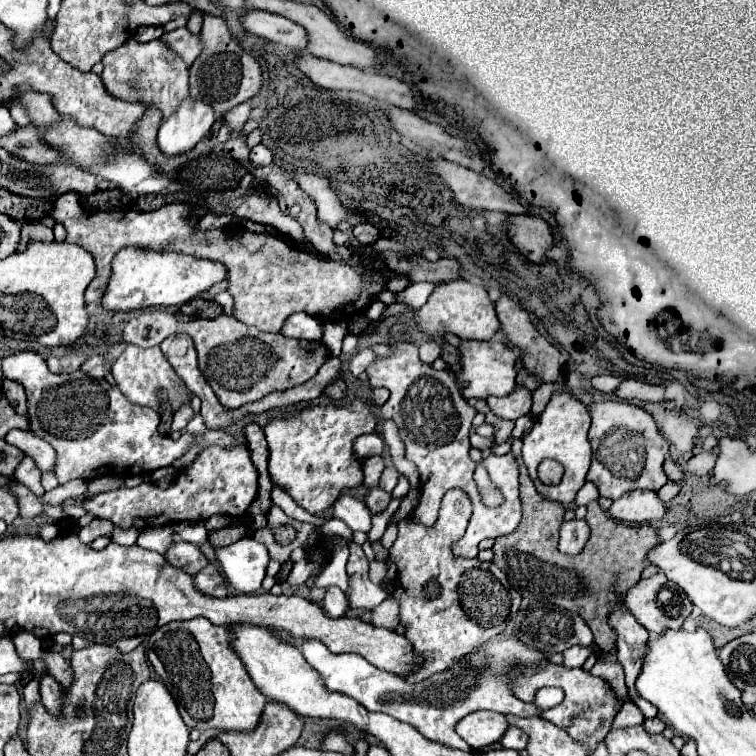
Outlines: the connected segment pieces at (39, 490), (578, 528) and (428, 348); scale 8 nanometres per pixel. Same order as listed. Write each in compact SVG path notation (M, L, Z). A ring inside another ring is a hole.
M24 456L24 462L20 462L20 466L16 468L14 478L16 478L20 484L24 484L26 488L30 488L38 498L44 496L44 488L42 488L42 484L40 484L40 470L38 470L38 466L32 462L32 458Z
M574 518L574 520L562 524L558 548L570 556L576 556L576 554L580 554L580 550L584 550L588 538L590 538L590 526L586 524L586 520Z
M432 340L432 342L424 342L420 344L420 358L426 362L426 364L432 364L436 358L442 358L442 344L440 340Z

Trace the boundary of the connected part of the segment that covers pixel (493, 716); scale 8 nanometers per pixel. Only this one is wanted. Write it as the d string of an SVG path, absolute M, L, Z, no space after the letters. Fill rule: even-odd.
M488 710L468 714L456 724L458 736L476 750L498 742L506 732L506 728L508 728L506 718L502 714L488 712Z

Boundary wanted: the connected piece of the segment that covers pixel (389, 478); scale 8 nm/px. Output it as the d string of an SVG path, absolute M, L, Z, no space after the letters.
M392 466L392 468L386 468L380 476L380 488L382 490L392 490L396 486L396 480L398 480L398 470Z

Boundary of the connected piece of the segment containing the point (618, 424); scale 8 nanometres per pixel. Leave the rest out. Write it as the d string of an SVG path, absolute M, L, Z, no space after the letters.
M594 402L588 406L592 426L588 440L592 446L592 464L586 480L594 482L600 496L616 500L634 490L658 490L668 478L662 470L662 462L668 456L668 440L658 432L654 418L630 402Z

